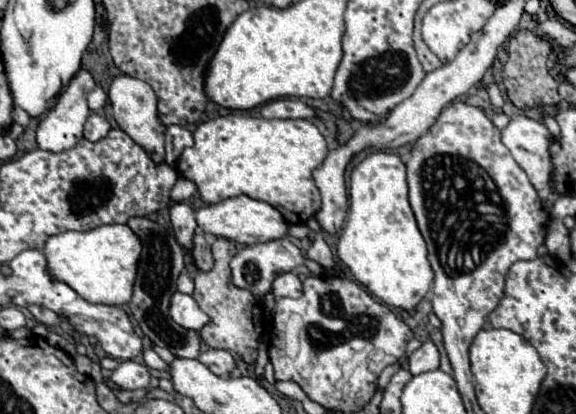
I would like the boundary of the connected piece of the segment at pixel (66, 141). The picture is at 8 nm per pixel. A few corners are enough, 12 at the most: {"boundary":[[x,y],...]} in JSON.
{"boundary":[[79,70],[37,128],[47,152],[71,150],[83,138],[89,70]]}

